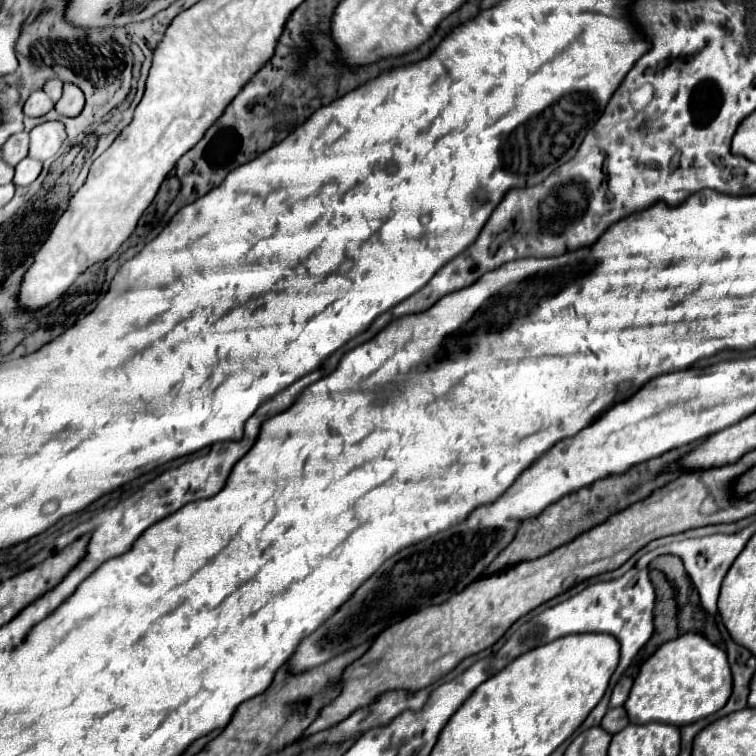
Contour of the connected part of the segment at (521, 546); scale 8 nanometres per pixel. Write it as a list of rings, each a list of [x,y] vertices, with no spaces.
[[[694,442],[694,444],[688,444],[684,448],[676,448],[672,452],[666,452],[654,460],[648,460],[648,462],[642,462],[642,464],[636,464],[632,466],[628,472],[624,474],[616,474],[616,476],[608,476],[608,478],[602,478],[594,484],[590,484],[588,488],[582,488],[580,492],[572,492],[564,498],[560,498],[558,502],[554,502],[552,506],[548,506],[540,516],[532,518],[532,520],[524,520],[520,524],[520,530],[518,530],[518,538],[514,538],[514,542],[494,560],[494,564],[490,566],[490,574],[492,572],[498,572],[498,570],[504,570],[512,564],[518,564],[522,560],[530,560],[530,558],[540,558],[544,554],[544,546],[552,546],[552,534],[554,536],[560,536],[560,546],[562,544],[568,544],[572,538],[580,536],[584,530],[590,530],[594,528],[596,524],[602,524],[610,514],[618,512],[618,510],[624,510],[628,504],[634,504],[638,502],[640,498],[646,498],[652,490],[664,486],[666,482],[670,482],[672,478],[676,478],[678,474],[670,474],[670,476],[662,476],[662,468],[666,464],[670,464],[674,458],[686,454],[688,450],[692,450],[694,446],[698,446],[700,442]]]

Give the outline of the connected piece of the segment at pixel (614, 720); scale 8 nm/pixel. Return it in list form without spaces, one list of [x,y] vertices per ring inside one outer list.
[[[612,708],[606,712],[606,716],[602,718],[602,728],[610,734],[620,732],[624,726],[628,726],[628,716],[624,708]]]

